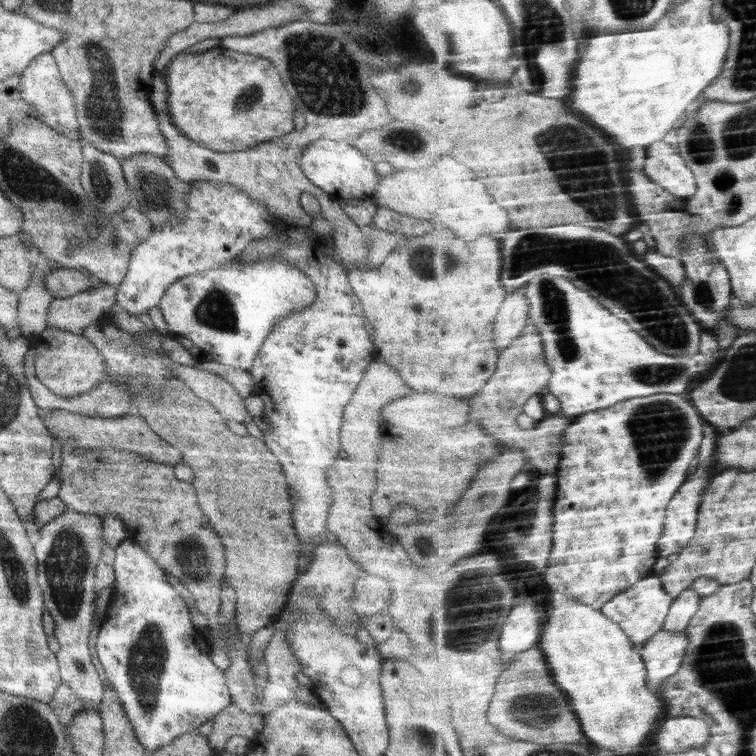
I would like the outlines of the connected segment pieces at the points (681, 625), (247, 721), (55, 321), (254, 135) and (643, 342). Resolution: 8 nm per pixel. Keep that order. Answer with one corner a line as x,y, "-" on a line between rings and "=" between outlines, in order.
692,587
687,589
672,605
664,630
682,632
688,629
697,616
704,598
702,594
694,592
=
234,703
214,715
213,721
207,739
210,747
218,752
225,749
226,741
232,736
245,736
252,741
263,730
262,715
250,714
=
95,278
94,288
68,298
53,297
48,305
47,326
82,335
84,328
112,314
116,287
=
219,45
202,54
180,52
174,55
164,74
170,93
166,112
178,130
199,146
224,153
246,151
264,142
282,139
295,128
294,118
298,111
284,90
276,67
265,58
242,54
=
548,274
548,280
532,280
526,292
532,302
530,322
542,332
546,359
552,365
549,390
561,402
562,410
558,415
580,416
612,408
629,399
662,393
687,396
718,368
734,342
746,331
730,325
715,352
700,352
693,358
683,358
665,354
652,346
631,323
608,310
590,292
576,288
570,278

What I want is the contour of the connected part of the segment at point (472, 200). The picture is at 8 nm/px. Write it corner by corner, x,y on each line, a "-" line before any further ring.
440,158
438,164
432,164
430,168
418,170
416,176
412,170
394,172
380,180
373,194
368,198
377,207
388,206
405,216
416,216
421,220
430,220
438,226
448,226
466,240
480,238
480,234
494,234
494,232
506,232
510,226
510,212
502,208
500,204
490,204
494,200
490,194
486,196
486,188
480,186
480,182
474,182
474,176
468,176
464,170
464,164
458,164
456,158

